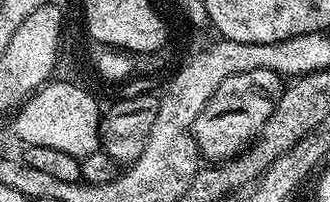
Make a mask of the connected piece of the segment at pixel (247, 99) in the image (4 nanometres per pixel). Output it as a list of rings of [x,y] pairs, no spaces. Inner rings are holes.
[[[251,71],[223,80],[192,126],[200,157],[205,160],[214,158],[214,163],[224,164],[243,153],[257,139],[272,116],[282,89],[282,79],[275,71]]]

